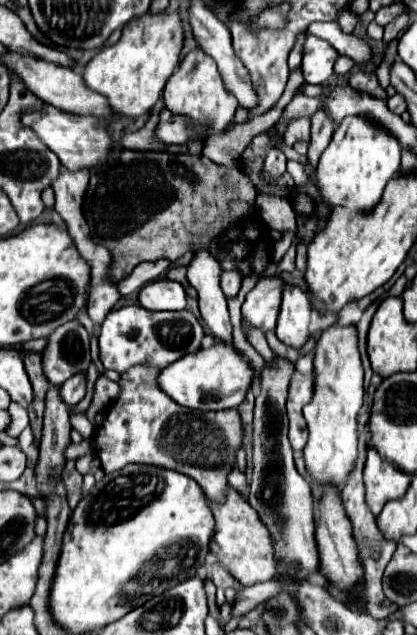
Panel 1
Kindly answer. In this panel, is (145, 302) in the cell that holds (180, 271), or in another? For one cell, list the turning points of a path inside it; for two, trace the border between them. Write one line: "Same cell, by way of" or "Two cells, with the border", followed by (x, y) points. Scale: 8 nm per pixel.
Two cells, with the border (165, 275), (167, 279), (182, 284), (186, 292)

